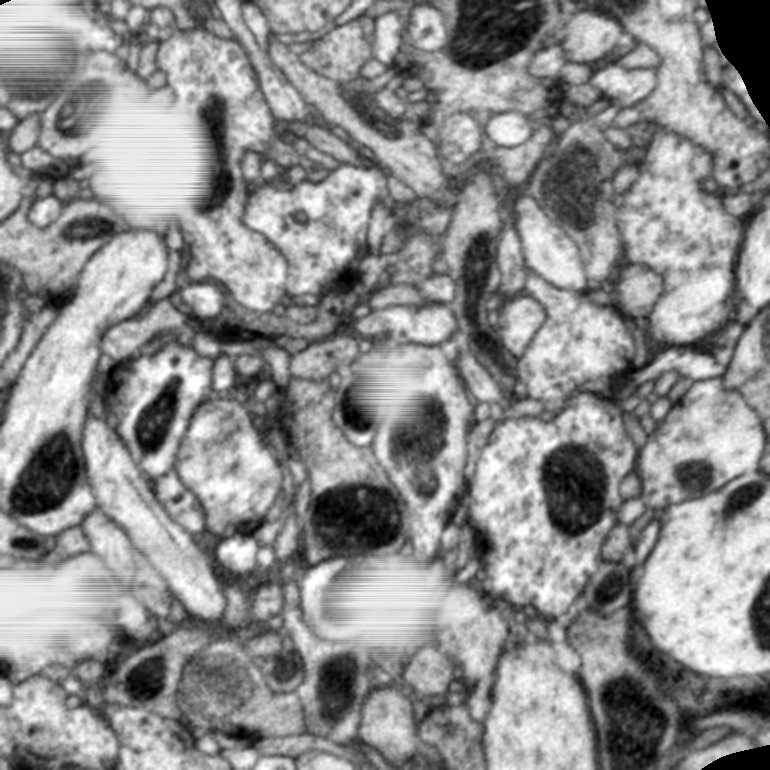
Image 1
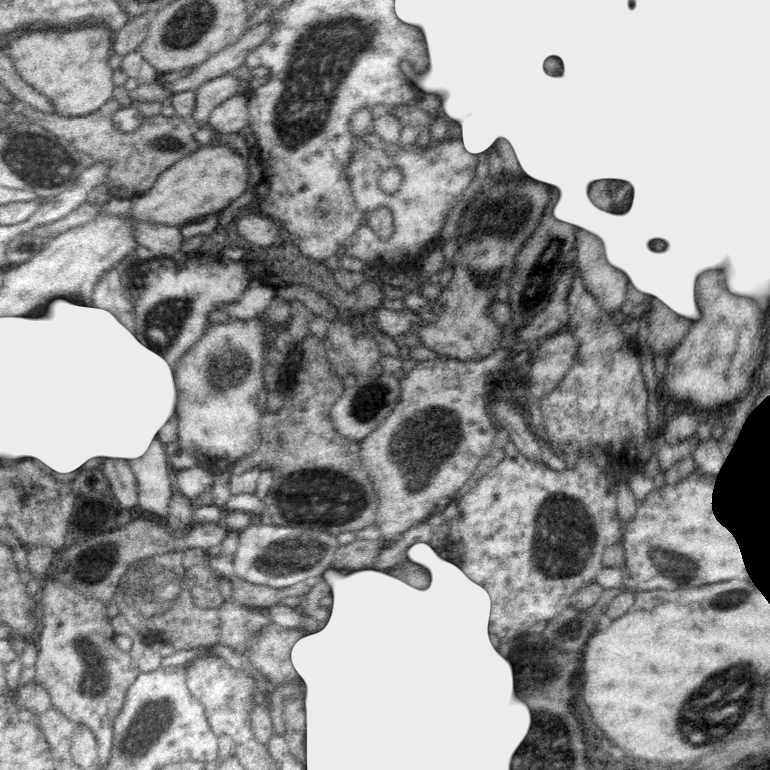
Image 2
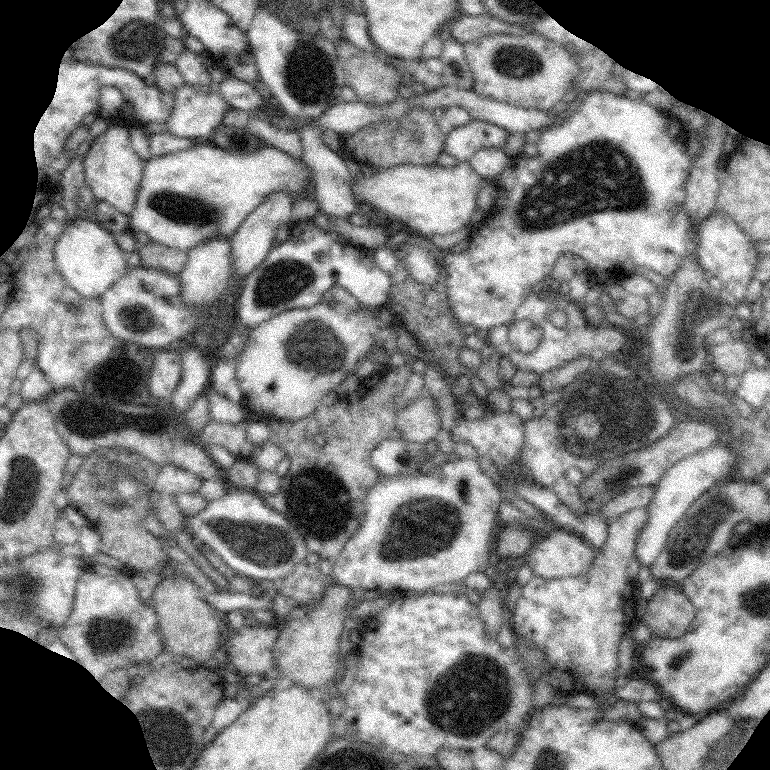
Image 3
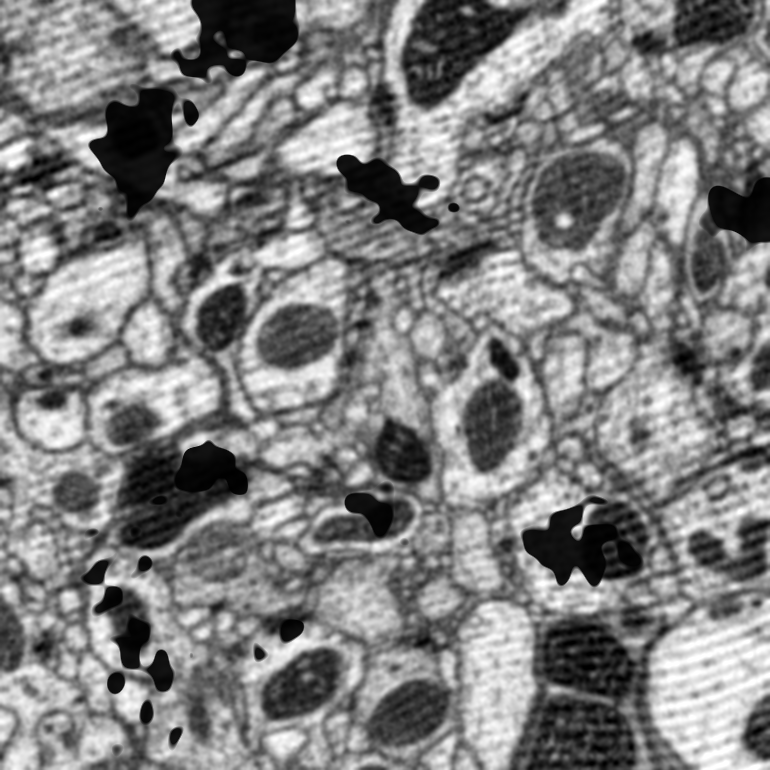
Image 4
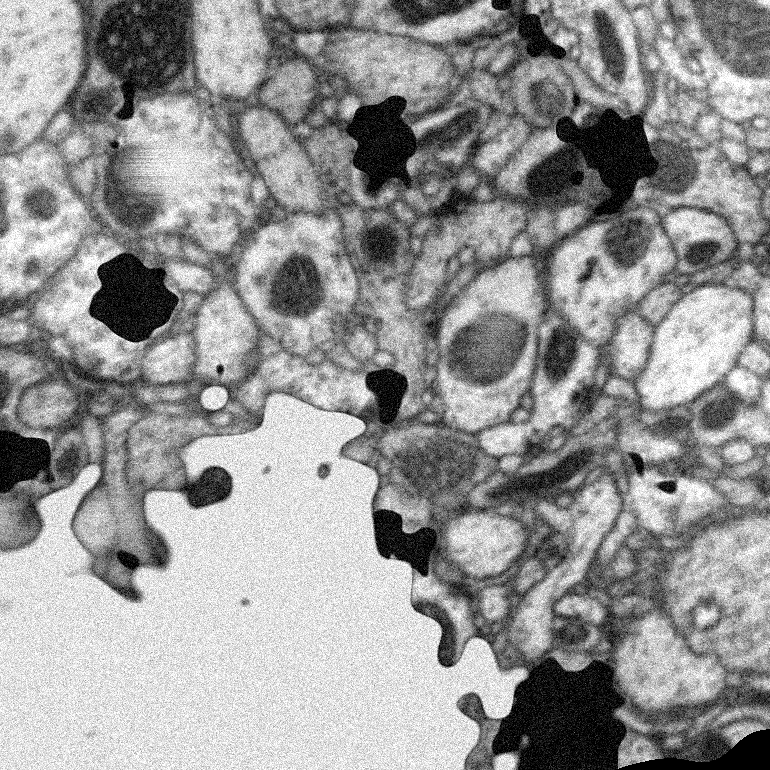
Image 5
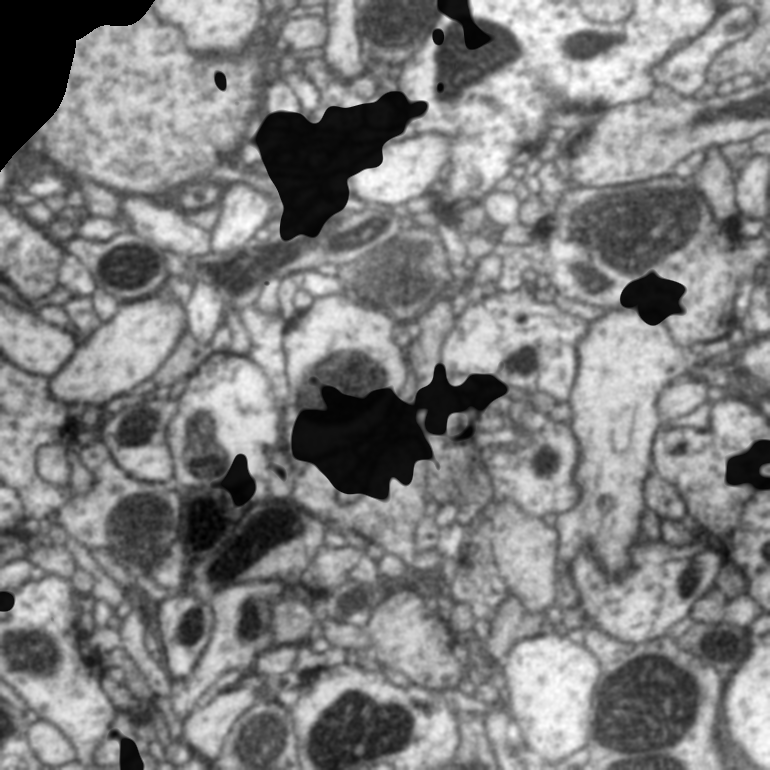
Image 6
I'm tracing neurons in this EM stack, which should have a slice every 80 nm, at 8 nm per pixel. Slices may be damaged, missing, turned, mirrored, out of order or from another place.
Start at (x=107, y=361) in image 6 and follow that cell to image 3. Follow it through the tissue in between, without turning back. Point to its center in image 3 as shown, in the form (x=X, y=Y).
(x=206, y=192)

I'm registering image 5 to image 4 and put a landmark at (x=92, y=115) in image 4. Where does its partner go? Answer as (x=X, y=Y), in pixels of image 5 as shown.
(x=718, y=537)

